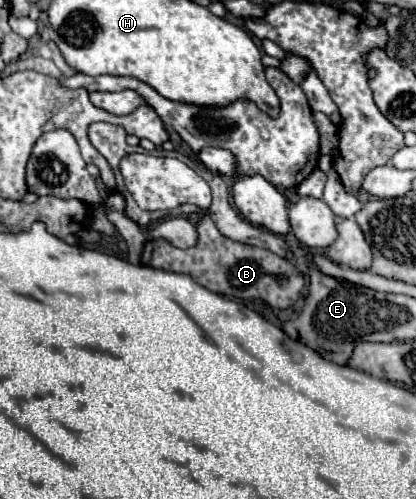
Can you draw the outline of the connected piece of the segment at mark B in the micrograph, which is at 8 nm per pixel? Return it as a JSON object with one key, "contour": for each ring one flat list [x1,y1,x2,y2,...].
{"contour":[[202,215,196,221,196,229,200,229,198,243,192,249,178,249,164,239,154,239,146,243,140,263,154,269,186,273,198,285,214,293,234,299,262,299,276,309,288,309,300,299,300,291,304,289,304,277,290,261,274,255,268,249,236,243,224,237,220,231,208,231,214,229,214,221,208,215]]}

